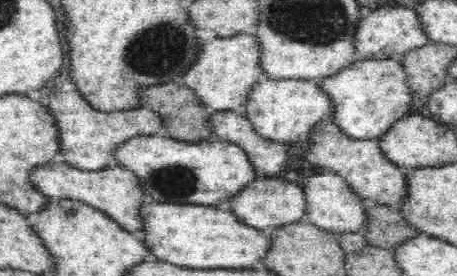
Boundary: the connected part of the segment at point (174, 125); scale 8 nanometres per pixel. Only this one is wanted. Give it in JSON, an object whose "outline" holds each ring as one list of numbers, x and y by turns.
{"outline":[[178,79,162,85,142,87,137,92,137,97,141,99,141,107,149,107,160,114,160,123,166,127,170,138,183,142,200,142,213,138,208,127,209,110,200,102,194,90,180,83]]}

